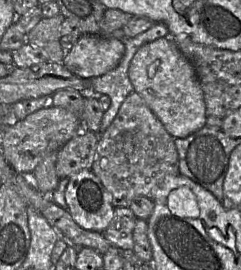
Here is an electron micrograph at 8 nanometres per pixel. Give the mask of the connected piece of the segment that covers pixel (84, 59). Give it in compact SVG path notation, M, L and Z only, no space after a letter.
M83 34L65 54L62 64L74 75L91 79L116 68L124 54L125 45L116 37Z

